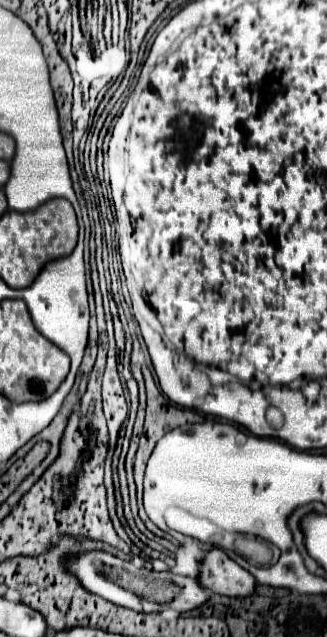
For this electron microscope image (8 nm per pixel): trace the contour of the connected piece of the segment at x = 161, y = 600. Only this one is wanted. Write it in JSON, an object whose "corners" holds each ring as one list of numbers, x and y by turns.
{"corners":[[100,549,68,553,66,557,62,557,62,567,68,573,74,573,74,577,78,577,78,583,86,591,90,591,106,601,112,601,116,605,122,605,122,607,128,607,134,611,142,611,142,613,164,611,164,607,170,605,178,593,182,593,182,587,184,587,184,601,186,601,184,611,200,607,208,599,206,593,200,589,198,581,192,577,178,577,172,573,156,573,146,567,136,567,134,563,122,561,122,559,114,557,112,553,100,551]]}

